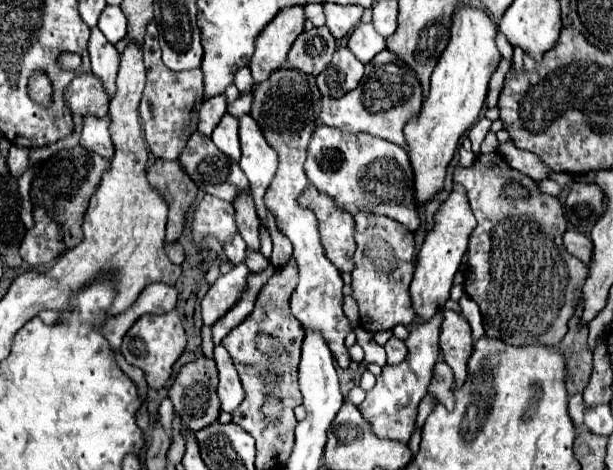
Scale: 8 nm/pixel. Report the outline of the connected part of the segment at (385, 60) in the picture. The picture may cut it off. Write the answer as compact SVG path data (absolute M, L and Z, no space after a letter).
M382 51L366 65L366 73L354 91L346 93L340 99L330 97L322 99L320 117L328 127L336 127L348 133L368 133L406 149L408 145L402 129L410 119L420 115L420 109L422 109L422 87L414 71L410 71L392 53Z

